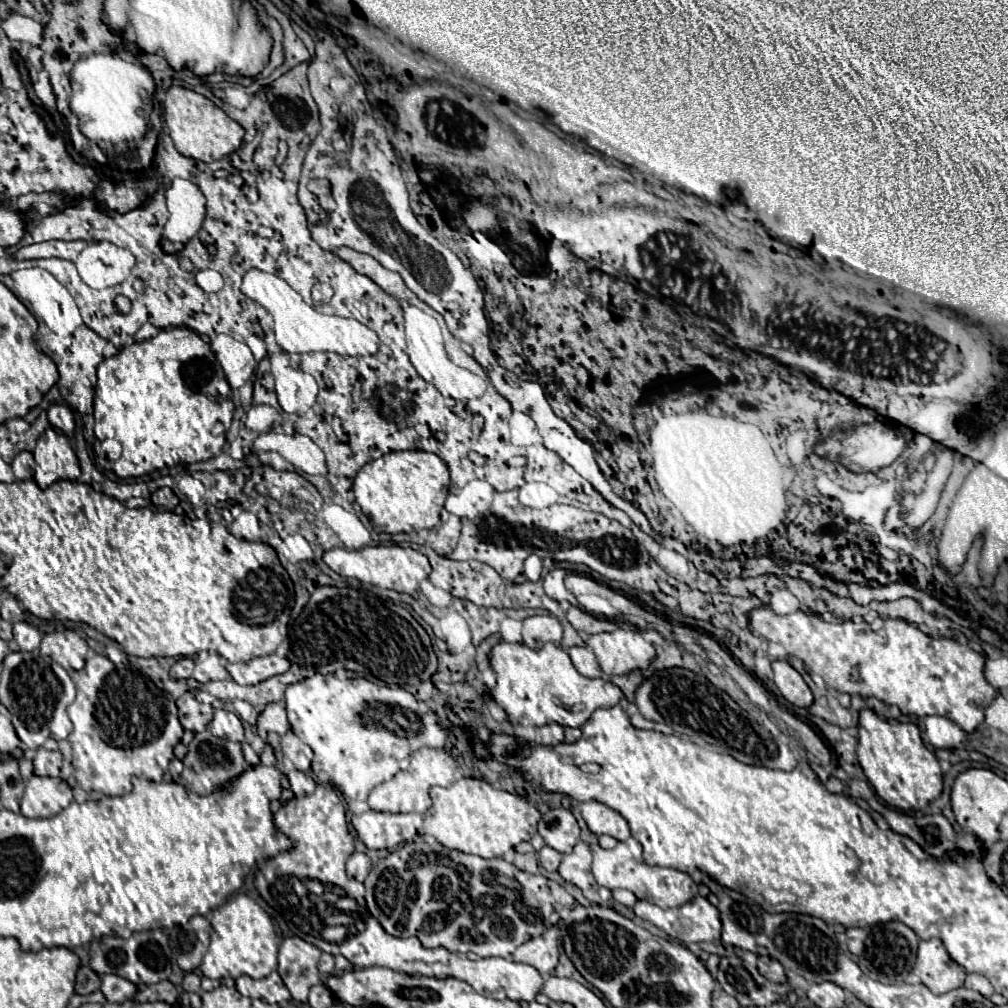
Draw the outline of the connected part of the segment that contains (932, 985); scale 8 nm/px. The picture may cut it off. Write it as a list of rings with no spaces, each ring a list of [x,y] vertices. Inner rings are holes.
[[[941,939],[919,941],[913,973],[935,995],[943,995],[957,987],[963,987],[963,981],[965,981],[963,967],[949,957]]]

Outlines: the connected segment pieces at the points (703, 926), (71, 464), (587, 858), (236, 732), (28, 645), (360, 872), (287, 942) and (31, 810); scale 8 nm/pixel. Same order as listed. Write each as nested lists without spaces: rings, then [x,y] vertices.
[[[701,895],[685,903],[683,907],[667,911],[649,901],[637,901],[635,913],[685,945],[721,939],[719,911]]]
[[[47,429],[33,451],[35,455],[35,481],[41,489],[47,489],[55,481],[77,481],[81,477],[77,455],[73,453],[69,439],[55,429]]]
[[[579,841],[575,845],[575,849],[571,851],[571,855],[563,857],[561,867],[559,867],[559,875],[565,881],[579,887],[581,891],[599,889],[599,885],[595,883],[595,877],[591,873],[591,849],[589,849],[589,845]]]
[[[215,711],[215,717],[213,717],[213,721],[207,727],[209,727],[209,731],[215,737],[231,739],[235,743],[243,743],[245,741],[243,725],[241,725],[239,717],[235,713],[231,713],[231,711]]]
[[[21,621],[13,625],[13,639],[19,647],[19,651],[33,651],[41,643],[41,633],[31,627],[29,623]]]
[[[353,853],[347,859],[347,875],[351,875],[357,881],[365,881],[365,877],[371,871],[371,859],[365,853]]]
[[[299,937],[283,939],[279,947],[279,975],[287,985],[291,999],[299,1003],[307,1003],[309,989],[321,983],[321,977],[317,971],[319,957],[321,957],[321,951],[315,945]]]
[[[31,777],[21,799],[21,813],[25,817],[47,819],[63,811],[73,801],[71,787],[63,779]]]

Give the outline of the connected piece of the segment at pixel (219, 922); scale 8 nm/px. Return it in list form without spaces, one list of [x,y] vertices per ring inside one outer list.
[[[231,895],[221,907],[213,911],[211,917],[211,943],[203,957],[201,971],[209,979],[221,977],[239,977],[249,975],[253,979],[267,977],[277,969],[277,947],[279,939],[275,935],[271,917],[247,895]]]

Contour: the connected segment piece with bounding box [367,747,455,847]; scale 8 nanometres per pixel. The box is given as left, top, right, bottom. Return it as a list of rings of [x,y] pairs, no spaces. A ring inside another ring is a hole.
[[[421,747],[417,751],[411,753],[411,763],[405,771],[399,771],[391,781],[385,781],[381,785],[377,785],[367,799],[369,809],[373,811],[385,811],[385,813],[417,813],[421,815],[421,827],[419,827],[419,835],[415,837],[415,841],[407,841],[407,843],[427,843],[427,845],[441,845],[433,837],[423,833],[423,819],[427,807],[431,807],[431,797],[429,797],[429,789],[439,785],[439,787],[449,787],[455,779],[455,761],[443,751],[443,749],[429,749],[429,747]]]

